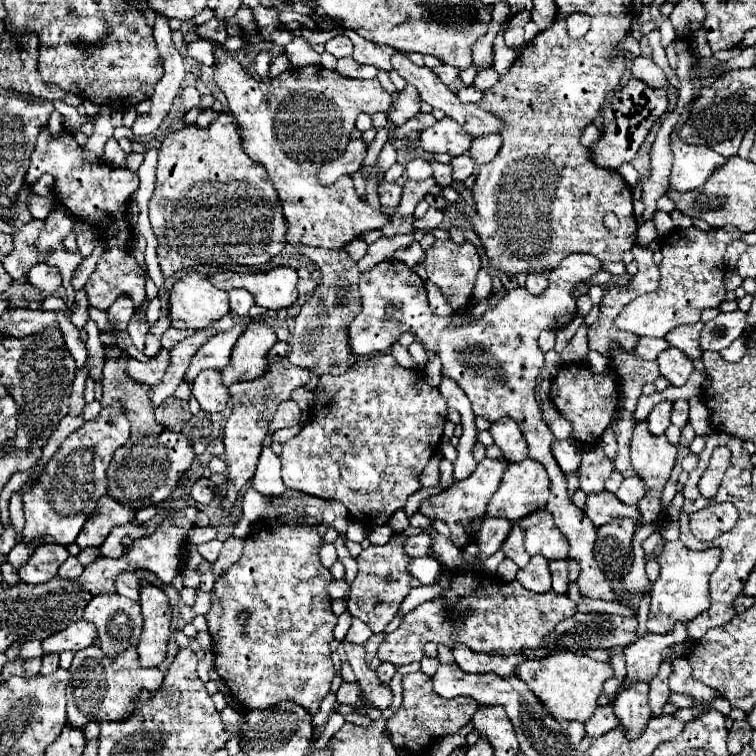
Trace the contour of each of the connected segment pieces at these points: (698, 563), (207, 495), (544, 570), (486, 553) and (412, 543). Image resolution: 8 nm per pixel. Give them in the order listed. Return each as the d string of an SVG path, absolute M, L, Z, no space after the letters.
M680 540L666 542L664 550L658 556L660 562L660 576L652 586L652 604L648 614L648 630L652 634L668 634L674 630L676 622L688 624L698 614L710 608L708 596L708 580L718 566L722 552L718 548L710 548L704 552L688 550Z
M200 478L196 480L196 484L192 486L192 498L200 504L210 504L214 500L214 482L208 480L208 478Z
M532 556L530 564L526 568L522 568L516 576L516 580L530 592L536 594L544 594L552 588L552 578L550 578L550 570L548 570L548 560L544 560L544 556Z
M484 518L482 528L476 536L476 544L480 546L480 560L490 558L504 544L506 536L512 530L512 522L504 518Z
M418 534L418 536L410 536L404 542L404 552L408 552L408 556L416 558L416 556L426 556L426 552L432 546L432 538L428 534Z

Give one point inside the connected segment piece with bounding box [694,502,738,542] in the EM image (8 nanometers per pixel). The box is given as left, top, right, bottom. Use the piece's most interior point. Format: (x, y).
(720, 518)

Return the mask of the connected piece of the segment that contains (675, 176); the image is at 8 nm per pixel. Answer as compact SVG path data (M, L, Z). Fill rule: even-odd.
M678 126L672 130L672 152L674 152L674 166L670 174L670 186L678 192L688 192L702 186L708 176L726 162L720 154L710 148L688 146L684 140L678 138Z

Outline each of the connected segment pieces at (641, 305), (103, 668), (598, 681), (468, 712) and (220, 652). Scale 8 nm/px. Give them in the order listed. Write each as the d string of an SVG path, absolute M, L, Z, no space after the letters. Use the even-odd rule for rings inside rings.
M734 226L714 228L710 232L698 228L674 228L662 244L664 258L660 264L660 286L654 292L638 296L628 306L624 306L614 322L616 328L628 330L638 336L662 338L680 324L696 324L702 310L716 308L726 298L722 256L726 252L726 246L736 238L740 238L740 232Z
M88 646L74 654L68 682L68 724L84 728L88 722L126 720L136 710L138 696L148 690L156 692L162 686L164 674L158 668L142 668L134 648L124 650L118 658L110 660L100 646Z
M560 652L542 660L526 660L516 666L514 674L528 684L552 718L560 722L578 720L585 723L593 716L596 698L604 690L602 684L614 676L614 670L610 662L596 662L574 652Z
M424 672L404 674L402 686L404 686L404 704L386 722L386 734L390 736L394 746L404 748L410 754L422 754L438 738L458 732L462 726L466 726L472 720L472 716L478 710L478 704L474 704L472 698L464 698L464 696L462 698L454 698L454 700L440 698L432 690L432 678L426 676Z
M262 526L246 538L244 554L228 572L224 572L212 588L212 608L206 614L208 632L214 640L216 670L226 682L232 698L244 710L258 710L274 706L282 700L300 704L314 716L320 708L320 702L330 692L334 680L334 662L330 658L332 630L336 626L336 616L330 610L330 596L326 586L332 582L330 570L322 566L318 556L320 536L316 526L298 526L298 528L270 528ZM240 614L248 614L248 620L242 622L240 632Z

